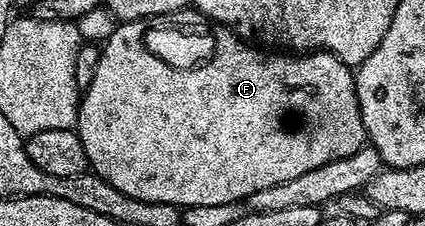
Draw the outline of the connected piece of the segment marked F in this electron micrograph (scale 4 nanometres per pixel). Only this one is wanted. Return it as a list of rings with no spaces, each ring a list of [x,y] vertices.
[[[124,21],[115,24],[114,34],[101,46],[100,63],[96,63],[96,75],[92,75],[92,83],[81,94],[78,103],[78,123],[76,132],[80,143],[84,143],[86,164],[98,176],[103,177],[116,191],[124,191],[132,199],[140,199],[148,203],[168,203],[185,207],[211,203],[245,202],[256,191],[264,187],[273,187],[276,183],[284,183],[288,179],[297,179],[304,171],[312,171],[312,167],[324,167],[324,163],[332,163],[336,159],[344,159],[367,144],[366,128],[360,115],[358,96],[356,95],[356,73],[351,66],[345,65],[336,55],[325,51],[310,51],[305,55],[291,55],[286,51],[267,51],[255,47],[242,38],[237,37],[231,29],[221,27],[213,30],[214,53],[200,65],[192,69],[177,69],[169,66],[146,50],[143,37],[147,26],[140,21]]]

